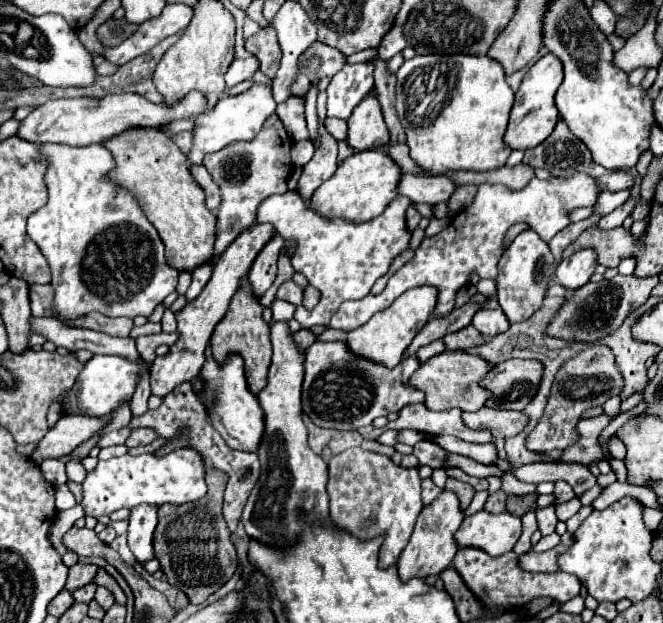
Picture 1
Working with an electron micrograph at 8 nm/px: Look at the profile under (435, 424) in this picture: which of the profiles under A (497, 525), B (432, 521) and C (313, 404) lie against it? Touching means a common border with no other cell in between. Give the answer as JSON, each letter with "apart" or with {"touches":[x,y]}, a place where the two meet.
{"A":"apart","B":"apart","C":{"touches":[408,404]}}

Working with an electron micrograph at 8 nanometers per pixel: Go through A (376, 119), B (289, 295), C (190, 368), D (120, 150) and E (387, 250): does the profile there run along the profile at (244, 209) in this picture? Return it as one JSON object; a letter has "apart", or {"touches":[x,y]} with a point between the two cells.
{"A":"apart","B":"apart","C":{"touches":[235,239]},"D":{"touches":[215,235]},"E":{"touches":[264,199]}}

